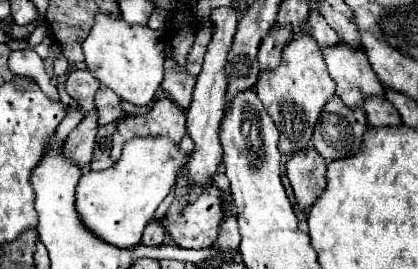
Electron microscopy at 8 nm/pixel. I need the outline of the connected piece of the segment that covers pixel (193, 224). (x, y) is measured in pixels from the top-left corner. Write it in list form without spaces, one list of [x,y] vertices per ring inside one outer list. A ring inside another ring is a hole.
[[[182,173],[176,181],[174,199],[168,207],[168,213],[162,221],[162,225],[164,225],[164,229],[168,229],[168,235],[174,239],[174,243],[178,247],[204,249],[204,247],[214,245],[214,241],[218,239],[218,233],[220,233],[220,223],[222,223],[222,217],[224,217],[222,193],[216,185],[206,185],[194,201],[188,201],[188,191],[190,191],[188,179],[186,179],[186,173]]]

